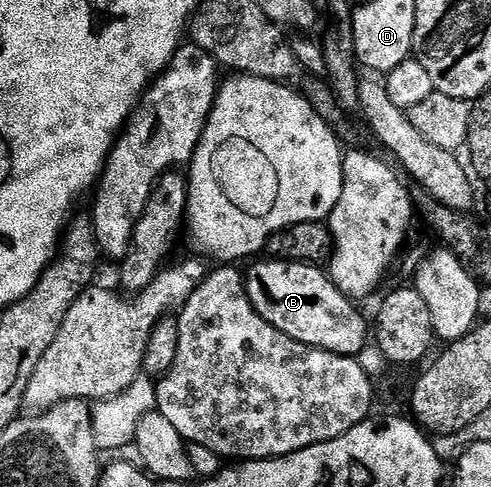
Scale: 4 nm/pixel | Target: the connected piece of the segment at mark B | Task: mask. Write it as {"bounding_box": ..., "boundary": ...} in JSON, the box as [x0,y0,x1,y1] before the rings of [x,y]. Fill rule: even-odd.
{"bounding_box":[244,260,371,356],"boundary":[[[280,260],[254,261],[248,271],[244,271],[245,288],[255,312],[267,320],[279,332],[291,336],[291,340],[299,340],[312,346],[315,350],[326,350],[332,354],[347,354],[356,356],[365,349],[371,338],[371,326],[365,323],[365,318],[356,310],[354,299],[341,294],[337,285],[329,278],[328,273],[320,265],[307,262],[282,262]]]}

